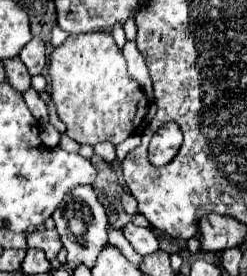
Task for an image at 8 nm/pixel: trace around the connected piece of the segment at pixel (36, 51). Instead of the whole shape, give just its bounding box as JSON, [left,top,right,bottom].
[20,37,46,75]

